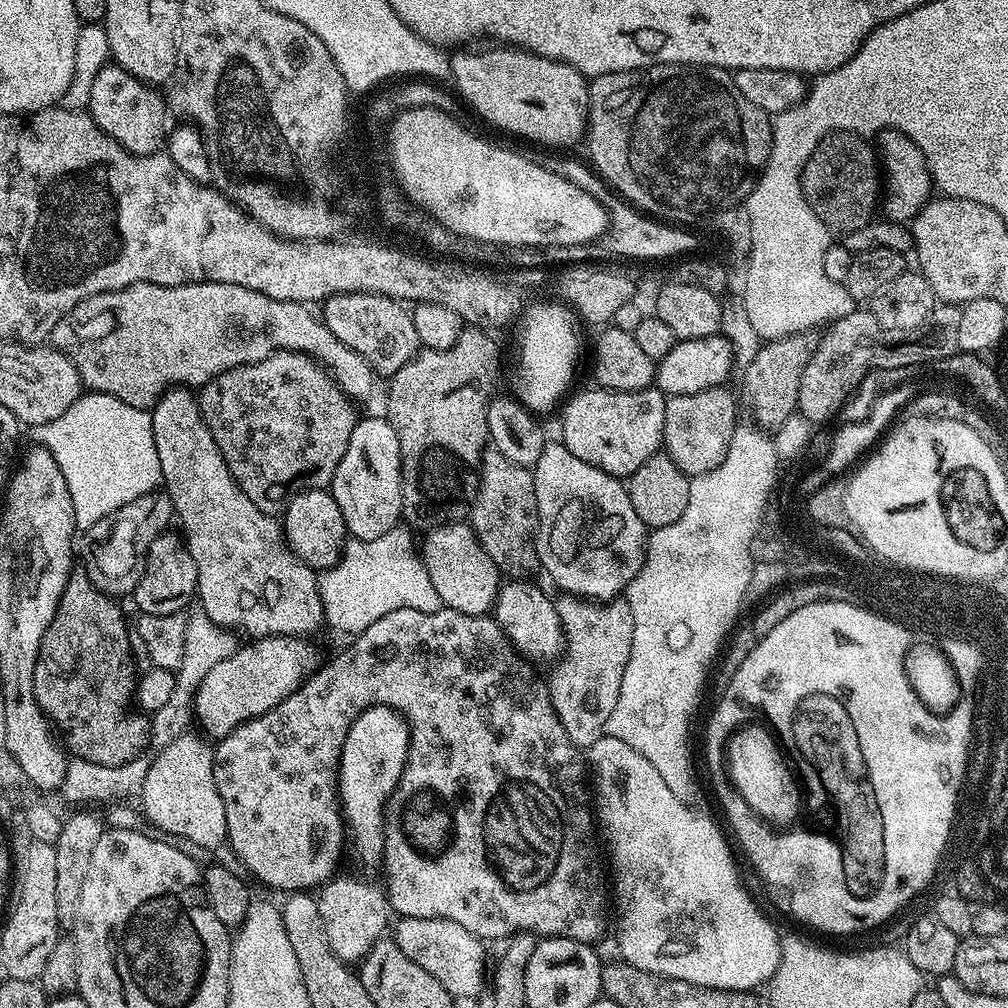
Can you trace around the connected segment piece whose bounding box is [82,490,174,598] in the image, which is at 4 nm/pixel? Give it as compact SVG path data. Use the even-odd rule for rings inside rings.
M163 490L147 492L134 502L126 502L106 518L102 518L93 528L87 529L88 541L84 544L83 571L88 573L90 582L98 586L107 596L121 598L135 593L144 573L144 563L150 550L150 542L173 523L172 499Z

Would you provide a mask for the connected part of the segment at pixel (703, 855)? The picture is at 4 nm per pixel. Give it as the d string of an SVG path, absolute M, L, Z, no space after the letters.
M602 735L598 742L594 742L586 750L586 764L590 769L590 784L594 789L594 816L598 821L599 831L602 833L602 840L608 843L608 848L612 851L612 872L610 868L610 880L616 883L614 888L614 904L620 907L620 921L615 921L616 944L620 947L623 963L630 966L638 966L638 970L650 970L654 974L662 974L670 978L678 978L682 982L690 982L698 986L706 986L714 990L726 990L727 992L751 992L767 985L772 979L774 970L778 970L780 961L780 946L782 936L776 933L776 928L764 917L764 912L752 901L750 893L744 889L744 884L740 881L740 876L736 873L736 860L732 857L732 852L728 849L729 837L720 833L720 828L708 816L703 816L700 812L695 812L692 806L685 801L679 800L662 782L662 774L638 754L631 746L626 746L626 742L618 742L618 738L610 735Z

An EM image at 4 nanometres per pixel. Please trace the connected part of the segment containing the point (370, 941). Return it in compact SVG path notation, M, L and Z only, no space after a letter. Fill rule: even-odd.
M337 874L323 885L318 892L318 910L322 914L322 926L330 942L330 950L340 960L359 962L370 951L376 941L389 931L390 909L388 893L383 887L371 884L368 880L359 880L356 876ZM353 960L353 961L352 961Z

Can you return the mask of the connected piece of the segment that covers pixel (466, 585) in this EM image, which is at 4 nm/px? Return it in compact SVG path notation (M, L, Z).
M460 523L437 524L427 529L424 548L422 544L422 559L443 607L453 608L462 614L482 616L495 609L502 573L494 566L490 554L486 554L480 545L471 523Z

